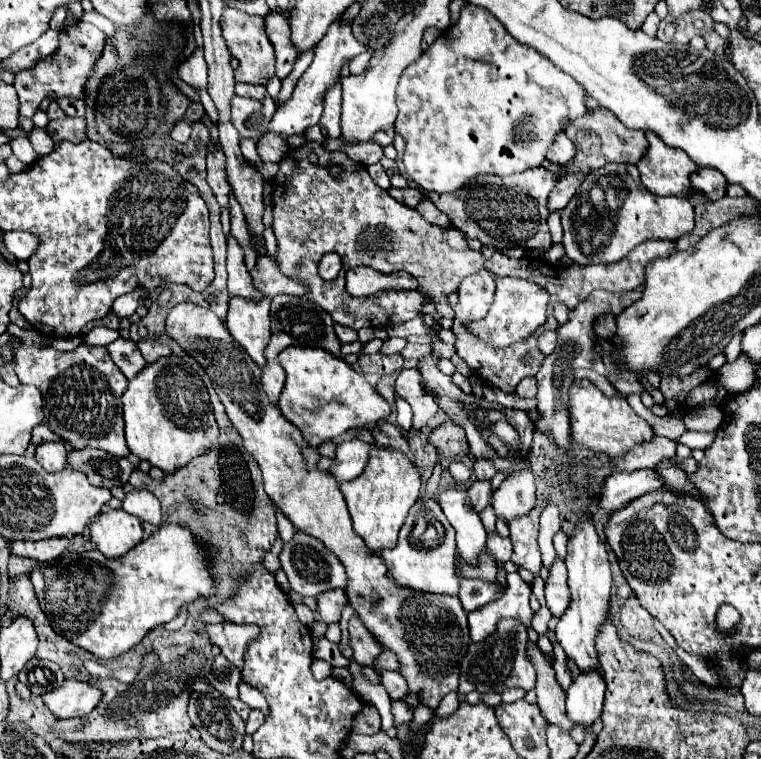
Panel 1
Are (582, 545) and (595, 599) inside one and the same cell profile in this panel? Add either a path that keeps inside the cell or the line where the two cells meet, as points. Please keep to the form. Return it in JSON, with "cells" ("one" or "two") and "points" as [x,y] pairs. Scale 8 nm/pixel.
{"cells":"one","points":[[580,580]]}

